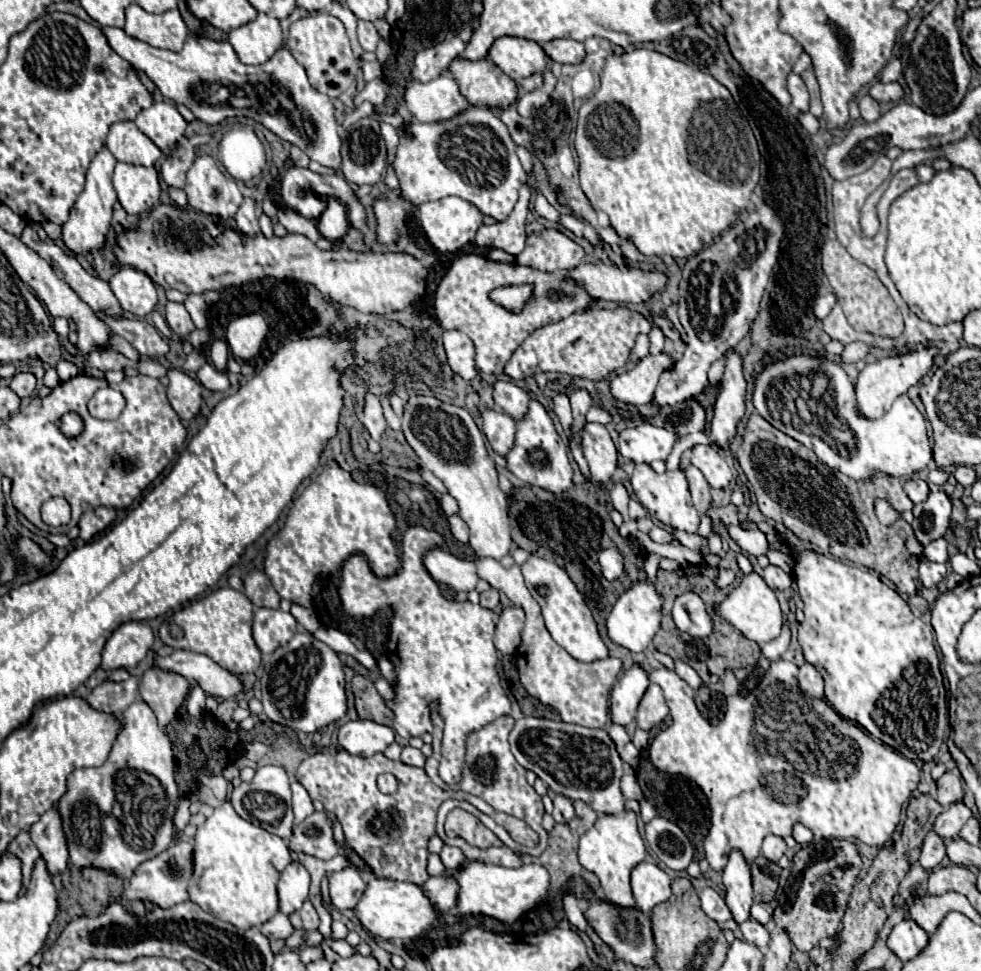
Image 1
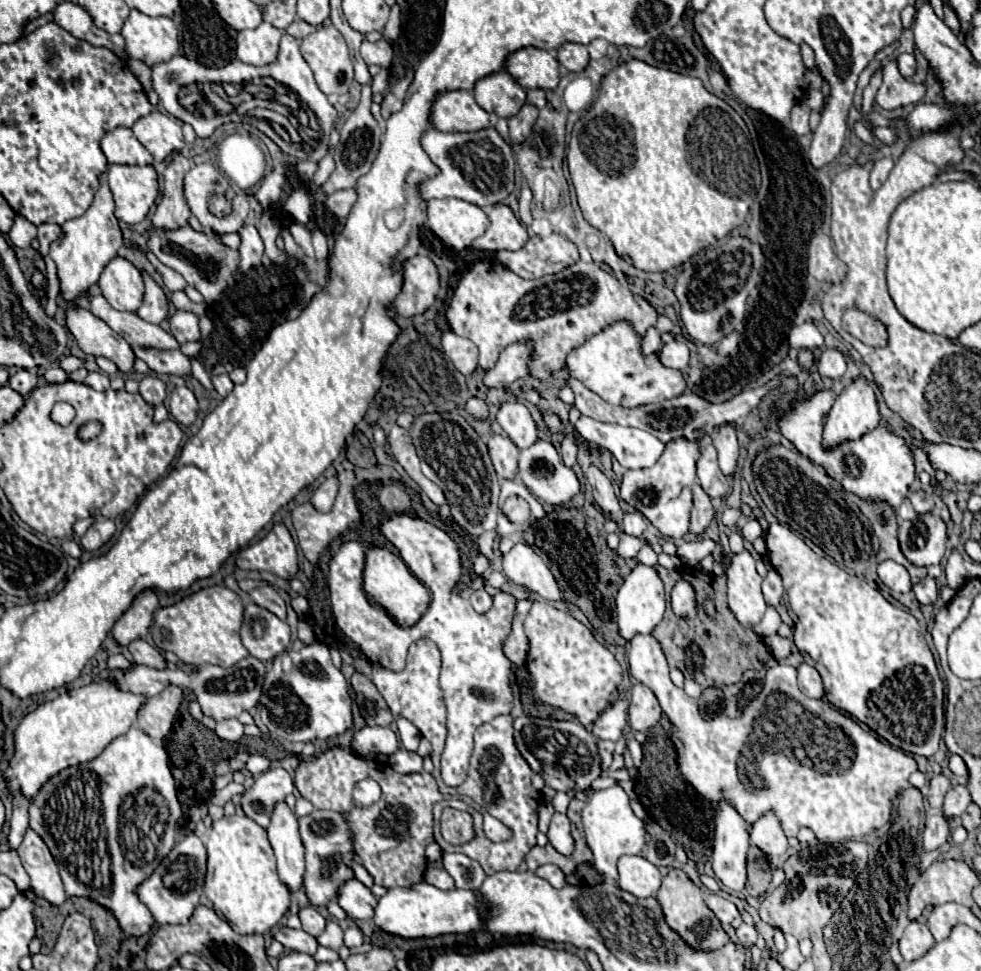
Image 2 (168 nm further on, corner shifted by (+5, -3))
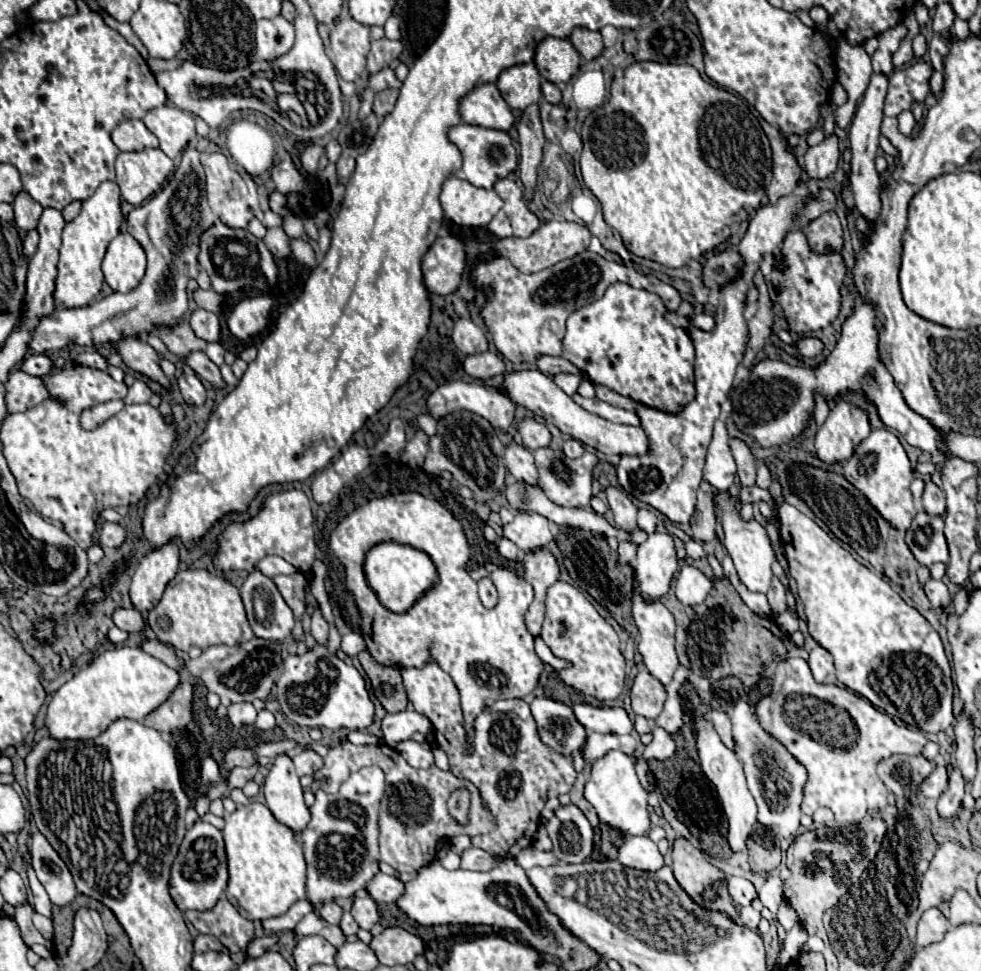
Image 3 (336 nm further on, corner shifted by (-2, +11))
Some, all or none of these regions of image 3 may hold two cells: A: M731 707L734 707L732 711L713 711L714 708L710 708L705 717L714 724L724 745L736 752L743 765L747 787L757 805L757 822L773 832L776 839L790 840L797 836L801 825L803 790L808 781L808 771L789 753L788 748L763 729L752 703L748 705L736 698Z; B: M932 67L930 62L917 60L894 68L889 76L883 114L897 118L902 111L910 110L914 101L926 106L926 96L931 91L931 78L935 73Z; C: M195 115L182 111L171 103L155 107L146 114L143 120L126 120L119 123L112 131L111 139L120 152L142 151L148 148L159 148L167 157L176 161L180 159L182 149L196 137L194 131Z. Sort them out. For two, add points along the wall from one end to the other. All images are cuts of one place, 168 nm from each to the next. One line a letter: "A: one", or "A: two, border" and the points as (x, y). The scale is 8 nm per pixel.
A: two, border (728, 711), (730, 730), (734, 748)
B: one
C: two, border (143, 120), (143, 124), (156, 137), (159, 147)

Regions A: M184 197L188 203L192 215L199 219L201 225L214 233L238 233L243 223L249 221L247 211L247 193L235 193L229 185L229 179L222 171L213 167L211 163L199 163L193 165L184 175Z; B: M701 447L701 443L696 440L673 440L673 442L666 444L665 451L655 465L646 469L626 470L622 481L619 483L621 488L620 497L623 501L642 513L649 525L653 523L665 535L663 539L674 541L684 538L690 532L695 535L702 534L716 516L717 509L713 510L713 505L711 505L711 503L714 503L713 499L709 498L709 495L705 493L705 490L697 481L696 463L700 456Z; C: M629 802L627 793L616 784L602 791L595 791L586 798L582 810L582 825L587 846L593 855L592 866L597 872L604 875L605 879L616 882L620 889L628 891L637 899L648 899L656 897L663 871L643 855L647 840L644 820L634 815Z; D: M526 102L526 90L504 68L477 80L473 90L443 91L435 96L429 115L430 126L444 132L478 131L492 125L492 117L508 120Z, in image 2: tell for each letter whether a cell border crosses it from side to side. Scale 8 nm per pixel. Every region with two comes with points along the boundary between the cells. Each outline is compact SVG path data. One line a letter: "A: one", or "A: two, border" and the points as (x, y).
A: one
B: two, border (696, 480), (691, 486), (690, 531)
C: two, border (642, 855), (623, 855), (618, 860), (617, 882)
D: two, border (472, 90), (475, 101), (491, 117)

